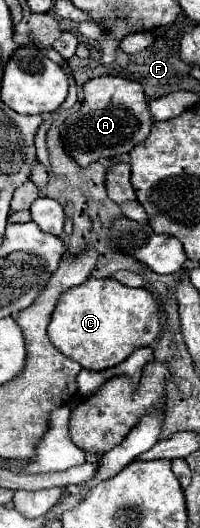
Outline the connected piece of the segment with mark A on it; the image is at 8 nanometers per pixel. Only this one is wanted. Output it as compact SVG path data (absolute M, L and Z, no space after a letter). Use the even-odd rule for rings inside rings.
M101 76L85 82L83 92L85 100L81 110L71 114L61 126L61 140L79 166L85 168L99 158L123 158L131 150L133 134L139 128L143 132L143 140L147 138L153 126L153 118L139 82L119 76Z

